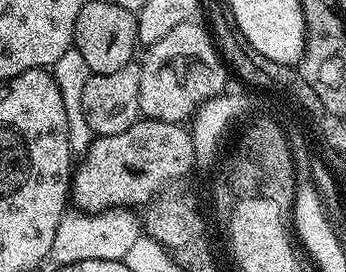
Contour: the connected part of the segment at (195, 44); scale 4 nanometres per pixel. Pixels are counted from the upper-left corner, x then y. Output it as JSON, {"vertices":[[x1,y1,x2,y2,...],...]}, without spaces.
{"vertices":[[195,20,182,23,178,27,174,27,174,31,162,35,162,39,158,39,158,43,149,45,143,50,144,58,142,58,142,53,138,61,140,66,138,103,140,104,140,112,145,118,154,121,184,123,193,116,193,113,200,105,225,92,227,85,224,84,227,83,228,79,230,80,230,73,221,60,209,30,203,24,200,24,201,26,196,24]]}

